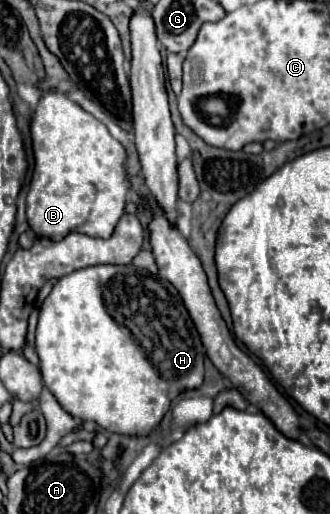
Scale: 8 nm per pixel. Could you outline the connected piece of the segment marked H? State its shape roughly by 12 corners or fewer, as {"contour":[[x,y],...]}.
{"contour":[[132,266],[62,276],[44,384],[74,418],[156,430],[204,380],[180,294]]}

